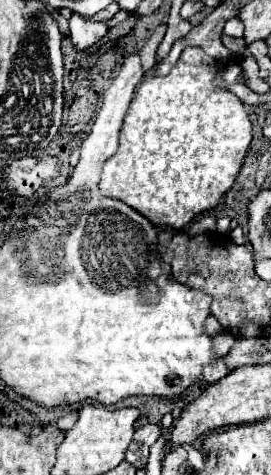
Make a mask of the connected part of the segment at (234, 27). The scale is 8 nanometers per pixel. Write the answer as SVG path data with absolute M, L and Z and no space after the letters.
M233 17L226 22L223 32L234 38L241 38L243 37L241 24L243 23L238 17Z

